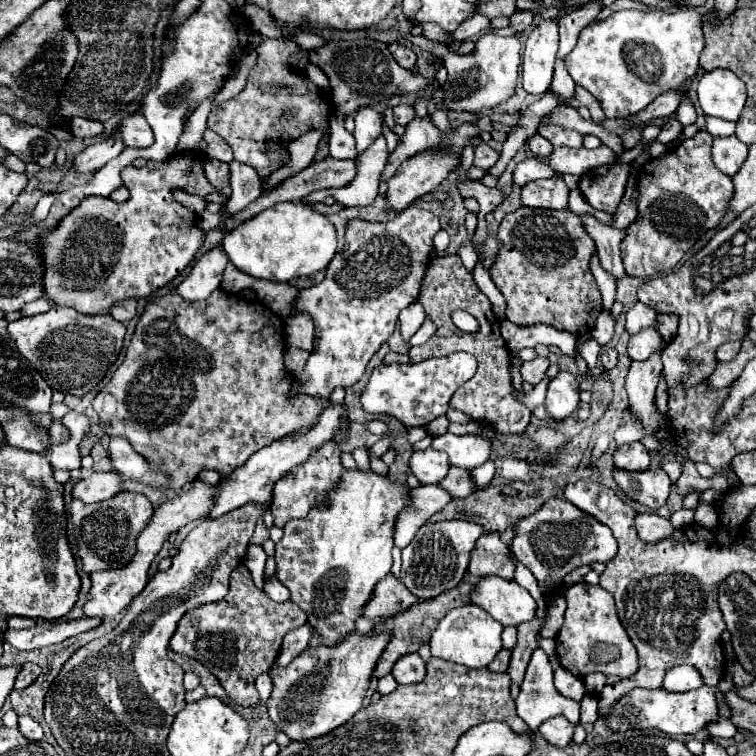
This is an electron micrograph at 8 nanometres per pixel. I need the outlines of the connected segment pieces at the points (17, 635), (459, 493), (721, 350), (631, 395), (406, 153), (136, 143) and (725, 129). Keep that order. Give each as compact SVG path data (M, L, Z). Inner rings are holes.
M82 617L78 621L62 621L62 623L44 621L30 629L18 629L18 631L8 629L8 633L4 633L4 641L8 641L12 647L16 647L20 651L34 651L34 649L40 649L46 645L56 645L72 635L90 631L98 625L100 625L98 617Z
M456 465L450 467L448 475L438 485L442 489L446 489L452 495L452 499L462 499L462 497L468 497L474 491L478 491L478 487L472 481L470 471L464 469L464 467L456 467Z
M741 341L725 343L717 349L716 357L719 361L731 361L739 353L740 348Z
M654 353L646 361L632 361L626 377L626 393L634 421L616 429L616 445L640 441L648 435L656 435L656 431L660 429L660 413L654 403L654 391L658 385L660 371L660 353Z
M416 115L414 121L406 125L406 131L398 139L396 149L390 153L388 165L380 179L388 181L396 173L400 163L406 161L408 157L414 157L416 153L422 153L422 151L436 151L440 147L442 147L442 131L432 123L430 115L426 117Z
M144 115L126 117L120 123L120 135L122 135L126 147L150 147L154 141L154 133L152 133L150 125L146 123Z
M706 116L706 127L713 137L727 137L735 133L736 123Z

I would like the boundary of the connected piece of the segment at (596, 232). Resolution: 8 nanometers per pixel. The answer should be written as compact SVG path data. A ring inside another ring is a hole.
M580 215L584 229L588 229L588 235L596 243L596 251L600 257L602 267L612 273L616 279L624 277L624 265L620 257L620 241L624 239L624 229L612 229L592 215Z

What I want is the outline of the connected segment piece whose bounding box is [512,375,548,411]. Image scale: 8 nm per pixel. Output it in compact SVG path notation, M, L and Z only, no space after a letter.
M547 375L545 376L544 381L542 383L538 383L532 391L528 391L528 393L524 393L524 391L518 391L518 389L512 389L512 393L516 393L516 399L520 401L520 403L524 403L524 407L526 409L530 409L530 411L534 411L536 407L540 407L540 405L544 405L548 379Z

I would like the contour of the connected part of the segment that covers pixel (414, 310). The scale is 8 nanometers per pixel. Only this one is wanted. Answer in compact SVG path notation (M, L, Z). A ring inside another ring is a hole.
M416 301L412 305L408 305L402 313L400 313L400 329L402 329L402 337L408 341L410 339L410 331L416 331L418 323L424 323L424 309L422 305Z

